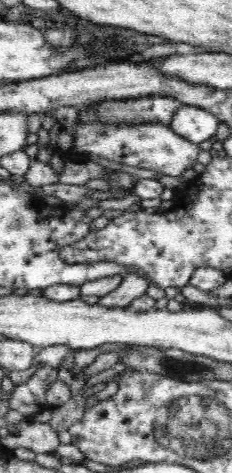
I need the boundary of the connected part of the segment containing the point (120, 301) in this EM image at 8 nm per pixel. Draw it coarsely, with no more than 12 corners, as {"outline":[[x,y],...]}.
{"outline":[[127,272],[114,291],[100,298],[106,308],[128,307],[146,294],[147,275]]}

